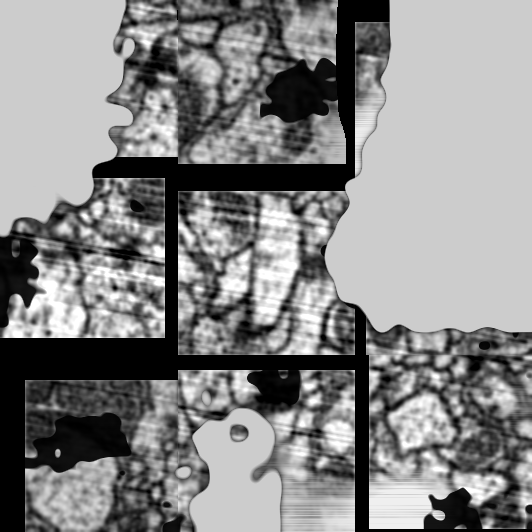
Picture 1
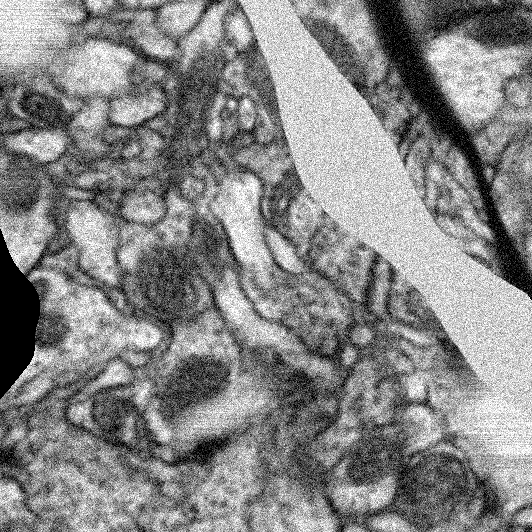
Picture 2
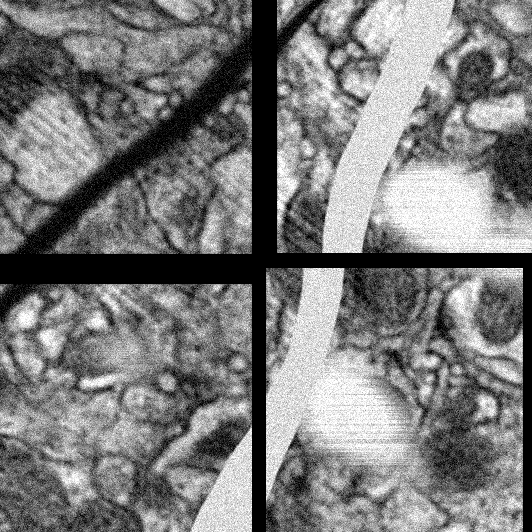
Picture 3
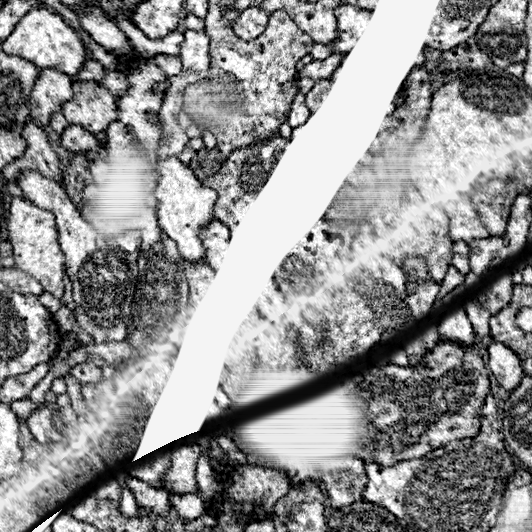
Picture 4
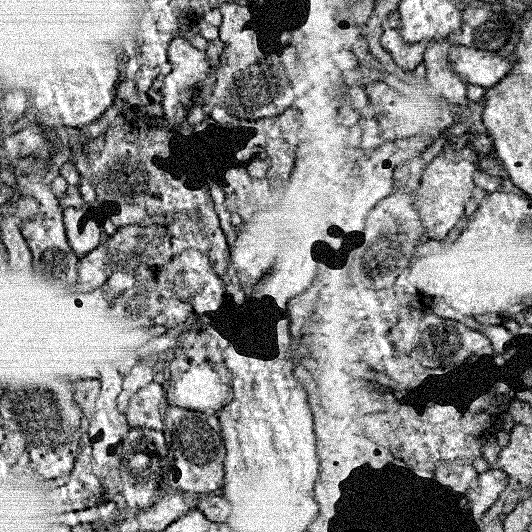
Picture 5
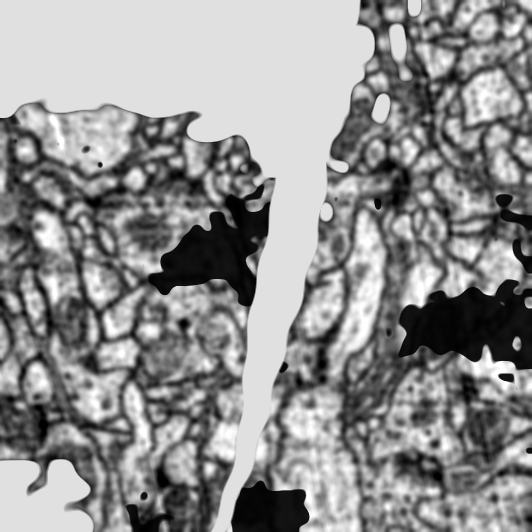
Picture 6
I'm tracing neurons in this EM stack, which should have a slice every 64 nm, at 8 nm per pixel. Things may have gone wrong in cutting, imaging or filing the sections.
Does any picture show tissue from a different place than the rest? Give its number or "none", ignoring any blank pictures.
none

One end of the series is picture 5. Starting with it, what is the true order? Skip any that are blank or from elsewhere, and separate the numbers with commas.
5, 6, 1, 2, 3, 4

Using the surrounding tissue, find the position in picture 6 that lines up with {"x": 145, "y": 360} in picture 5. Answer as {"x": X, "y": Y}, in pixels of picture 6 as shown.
{"x": 177, "y": 415}

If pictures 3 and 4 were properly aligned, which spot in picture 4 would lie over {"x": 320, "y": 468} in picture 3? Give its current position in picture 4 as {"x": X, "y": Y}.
{"x": 193, "y": 459}

